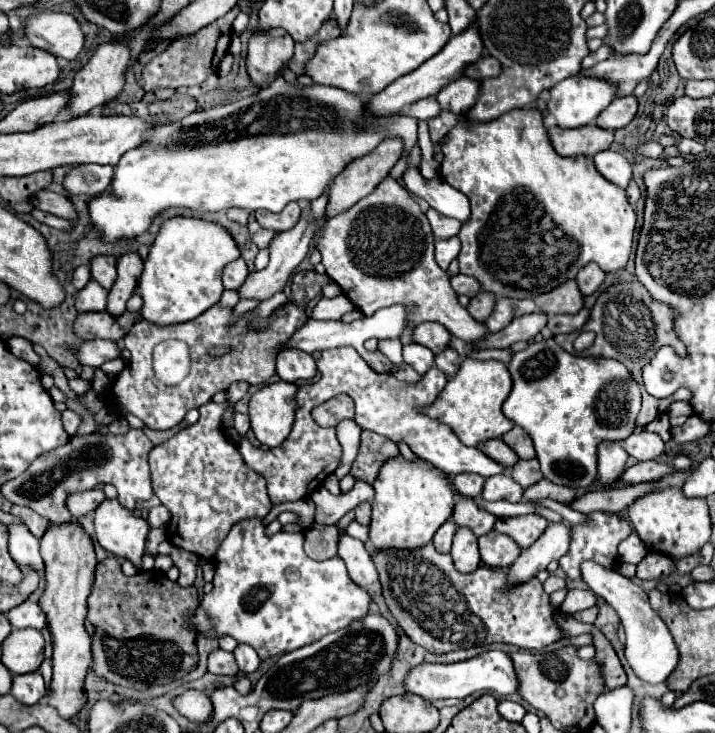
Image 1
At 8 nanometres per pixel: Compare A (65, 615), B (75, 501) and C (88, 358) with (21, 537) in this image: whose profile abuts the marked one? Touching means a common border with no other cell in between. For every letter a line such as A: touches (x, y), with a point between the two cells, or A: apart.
A: touches (41, 556)
B: apart
C: apart

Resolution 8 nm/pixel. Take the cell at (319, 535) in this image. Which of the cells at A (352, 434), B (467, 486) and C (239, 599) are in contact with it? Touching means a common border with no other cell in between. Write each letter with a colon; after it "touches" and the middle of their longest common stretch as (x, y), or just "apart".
A: apart
B: apart
C: touches (311, 557)

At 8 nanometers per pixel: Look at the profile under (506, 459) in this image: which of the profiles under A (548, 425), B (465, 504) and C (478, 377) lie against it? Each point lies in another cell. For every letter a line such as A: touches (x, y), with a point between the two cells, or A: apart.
A: apart
B: apart
C: touches (488, 439)

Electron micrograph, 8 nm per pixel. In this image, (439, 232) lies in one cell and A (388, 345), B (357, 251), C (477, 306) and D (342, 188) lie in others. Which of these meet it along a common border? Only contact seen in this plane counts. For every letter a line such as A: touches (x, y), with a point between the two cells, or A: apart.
A: apart
B: touches (430, 226)
C: apart
D: apart

